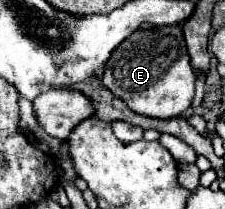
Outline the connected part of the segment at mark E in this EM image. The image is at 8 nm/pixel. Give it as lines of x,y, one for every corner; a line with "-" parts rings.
166,25
154,29
138,29
112,53
108,69
104,71
102,85
108,87
118,99
122,99
134,113
172,119
180,117
192,107
194,99
194,69
186,51
180,25

